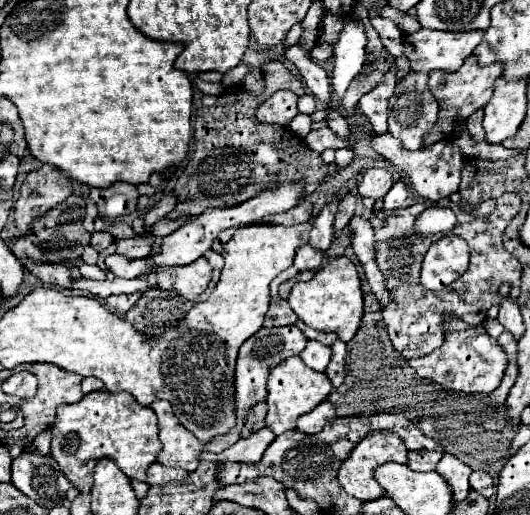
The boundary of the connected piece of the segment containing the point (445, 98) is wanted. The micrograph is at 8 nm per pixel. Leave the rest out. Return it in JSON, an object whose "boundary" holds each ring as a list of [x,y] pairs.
{"boundary":[[[469,55],[465,59],[465,63],[461,65],[461,69],[455,71],[455,73],[445,73],[445,71],[429,73],[429,83],[427,85],[429,85],[429,91],[433,93],[433,97],[439,103],[439,119],[437,119],[435,127],[425,135],[423,147],[431,147],[439,139],[451,139],[451,133],[457,129],[459,121],[467,119],[475,111],[483,109],[493,95],[493,83],[495,83],[497,77],[501,77],[501,71],[503,71],[501,63],[493,63],[489,67],[479,67],[477,57]]]}

